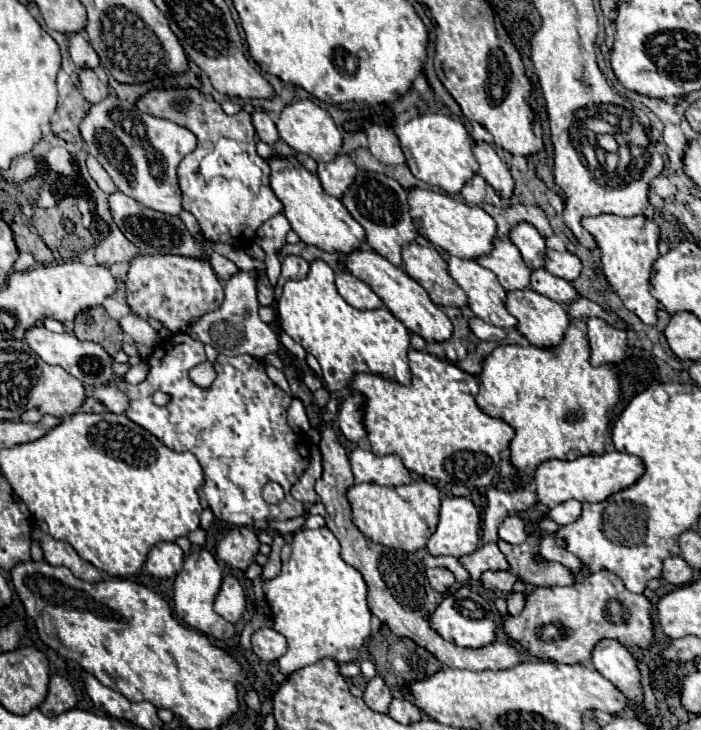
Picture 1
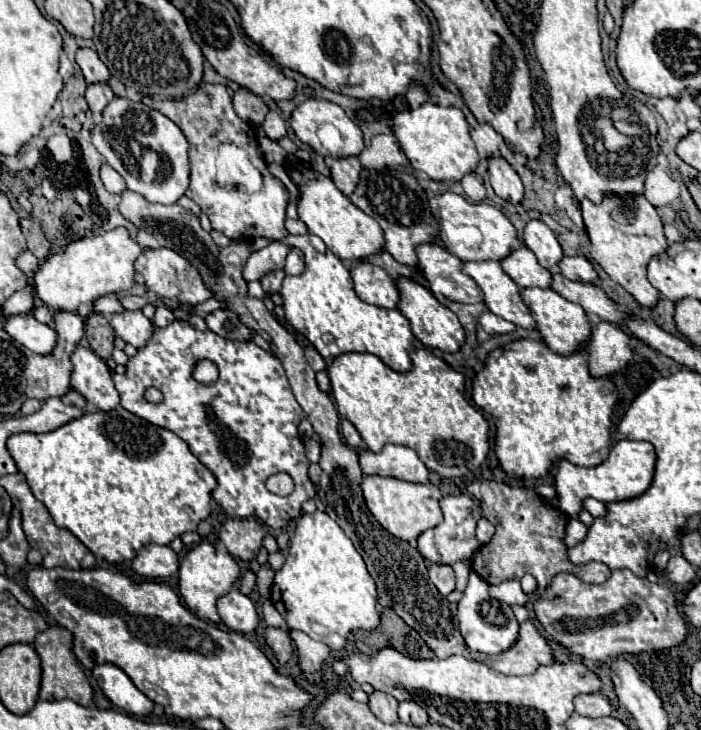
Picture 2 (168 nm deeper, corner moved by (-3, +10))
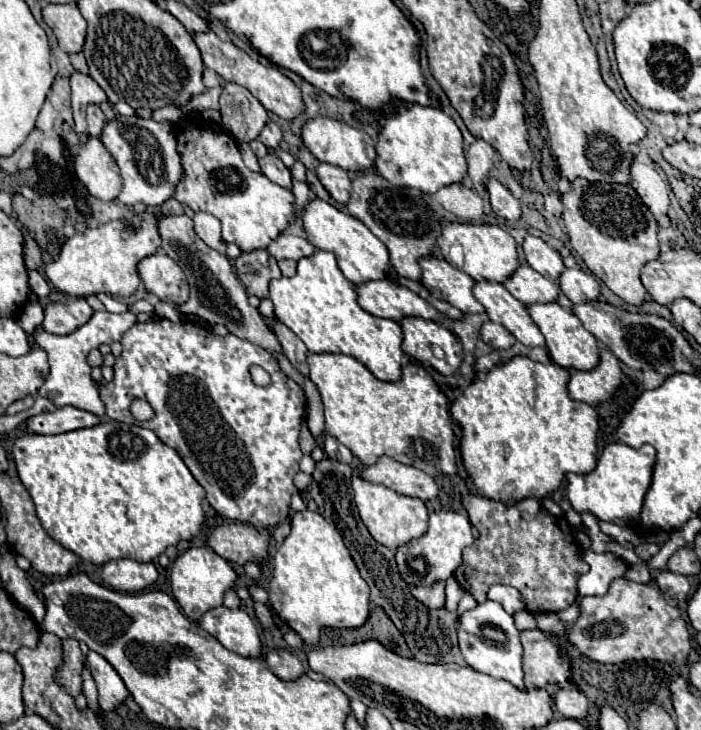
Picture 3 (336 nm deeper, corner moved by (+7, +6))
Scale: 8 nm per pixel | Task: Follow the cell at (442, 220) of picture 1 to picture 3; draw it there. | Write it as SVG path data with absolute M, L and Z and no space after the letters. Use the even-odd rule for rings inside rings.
M468 222L444 224L442 236L438 240L438 248L442 250L446 262L470 274L476 282L490 280L490 282L504 284L520 266L514 238L508 232L504 232L500 226L492 226L492 224L468 224Z

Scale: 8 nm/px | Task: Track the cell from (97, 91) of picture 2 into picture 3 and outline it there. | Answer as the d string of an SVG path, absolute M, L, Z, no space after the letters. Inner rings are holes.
M88 106L86 120L88 120L88 132L90 132L90 136L96 136L98 138L102 134L104 124L106 124L106 118L104 118L102 110L98 106Z

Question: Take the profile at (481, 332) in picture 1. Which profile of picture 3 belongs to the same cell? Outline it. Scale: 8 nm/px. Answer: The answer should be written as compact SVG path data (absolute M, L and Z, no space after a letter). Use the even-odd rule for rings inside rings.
M484 322L480 336L488 346L496 350L506 350L516 342L516 338L502 324L496 324L496 322Z

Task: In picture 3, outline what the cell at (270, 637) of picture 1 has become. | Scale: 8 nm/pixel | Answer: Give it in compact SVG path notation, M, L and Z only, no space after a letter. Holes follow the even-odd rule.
M272 650L264 660L270 672L274 672L280 680L296 680L304 674L302 662L288 650Z

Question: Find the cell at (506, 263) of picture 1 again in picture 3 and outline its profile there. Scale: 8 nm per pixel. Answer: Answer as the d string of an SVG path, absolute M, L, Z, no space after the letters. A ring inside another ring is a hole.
M522 264L508 282L504 282L506 290L520 300L522 304L546 304L546 302L556 302L560 288L556 282L550 282L542 274L536 274L528 264Z

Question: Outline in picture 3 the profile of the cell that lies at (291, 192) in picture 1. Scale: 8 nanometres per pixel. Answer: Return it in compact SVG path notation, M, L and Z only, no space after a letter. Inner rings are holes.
M314 200L306 208L302 216L302 226L306 230L306 238L318 248L332 252L338 260L342 274L356 286L370 282L370 280L384 280L390 274L390 258L388 248L354 216L348 216L324 200Z

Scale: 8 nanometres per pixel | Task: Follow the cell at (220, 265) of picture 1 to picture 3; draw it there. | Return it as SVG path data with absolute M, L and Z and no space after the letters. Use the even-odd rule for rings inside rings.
M196 212L194 214L194 230L196 234L214 250L218 250L220 254L226 252L226 244L224 240L220 238L220 222L212 216L212 214L206 214L206 212Z

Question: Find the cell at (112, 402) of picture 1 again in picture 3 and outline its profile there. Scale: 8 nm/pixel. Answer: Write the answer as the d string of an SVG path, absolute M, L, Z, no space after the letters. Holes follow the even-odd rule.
M104 310L104 312L94 312L92 318L84 326L80 326L74 332L64 334L64 336L50 334L42 326L34 328L32 338L34 338L34 342L40 348L46 350L48 364L50 364L50 374L46 376L44 384L38 388L38 396L50 400L56 408L74 406L74 408L92 412L92 414L96 414L100 418L106 418L106 414L104 414L104 402L100 400L98 388L96 388L96 384L90 378L90 366L86 362L86 356L88 356L90 350L98 348L100 344L112 344L114 340L120 340L118 336L122 336L134 322L136 322L136 316L130 314L130 312L110 314L110 312Z

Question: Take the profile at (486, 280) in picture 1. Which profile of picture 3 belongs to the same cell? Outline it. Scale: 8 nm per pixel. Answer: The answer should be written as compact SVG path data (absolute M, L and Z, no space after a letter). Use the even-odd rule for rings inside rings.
M476 282L474 286L476 300L486 308L486 314L492 322L502 324L512 336L528 348L540 346L546 350L544 336L528 314L528 308L516 300L502 284L498 282Z

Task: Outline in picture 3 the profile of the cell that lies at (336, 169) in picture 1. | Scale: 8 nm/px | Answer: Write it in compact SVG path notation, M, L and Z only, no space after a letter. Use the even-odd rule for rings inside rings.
M320 164L316 168L316 174L318 174L318 180L322 182L322 186L330 192L330 196L336 202L340 202L340 204L348 202L352 186L350 186L350 176L346 170L332 166L332 164Z

